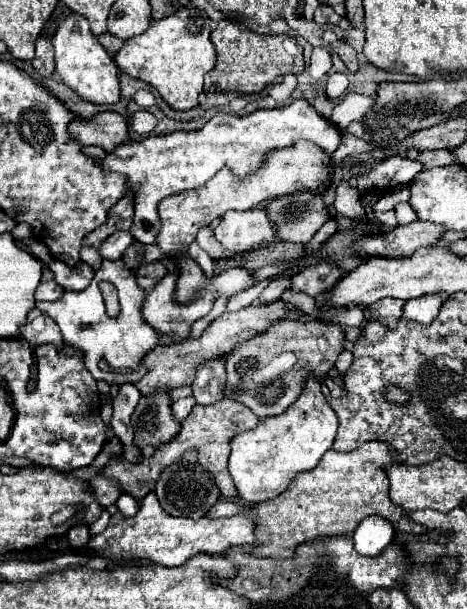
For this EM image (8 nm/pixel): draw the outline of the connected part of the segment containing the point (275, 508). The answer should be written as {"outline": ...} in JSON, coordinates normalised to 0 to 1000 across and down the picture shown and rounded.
{"outline":[[[790,724],[752,744],[726,744],[717,737],[700,741],[700,747],[683,757],[670,773],[640,777],[627,793],[580,823],[563,823],[550,829],[520,829],[490,819],[469,819],[443,842],[443,849],[495,849],[495,846],[550,846],[546,862],[546,888],[555,895],[542,898],[542,911],[555,915],[623,915],[627,901],[653,888],[670,888],[692,878],[739,878],[756,875],[760,865],[790,846],[816,846],[837,856],[863,875],[914,878],[914,865],[880,856],[876,839],[859,829],[846,829],[833,819],[833,787],[824,777],[824,764],[859,760],[850,757],[850,741],[820,724]]]}

